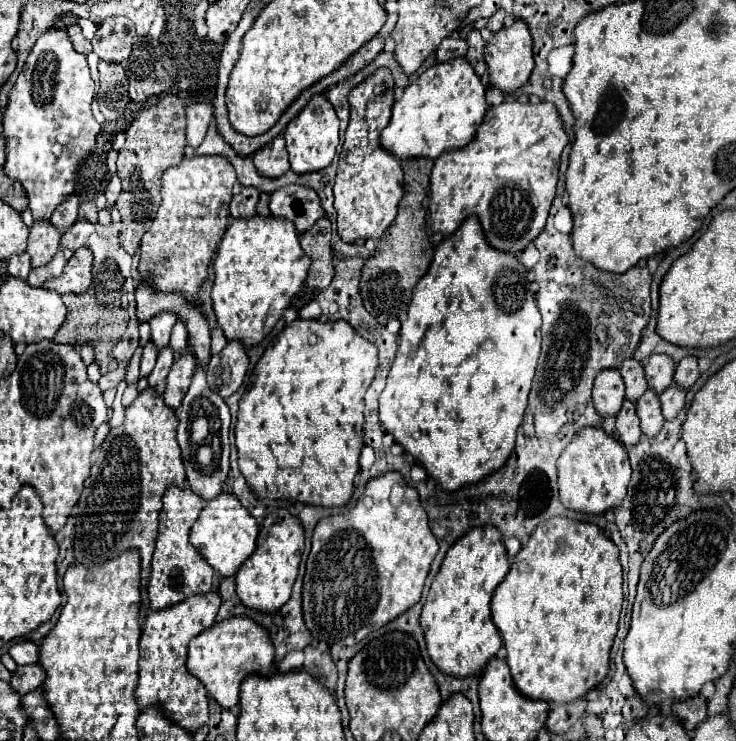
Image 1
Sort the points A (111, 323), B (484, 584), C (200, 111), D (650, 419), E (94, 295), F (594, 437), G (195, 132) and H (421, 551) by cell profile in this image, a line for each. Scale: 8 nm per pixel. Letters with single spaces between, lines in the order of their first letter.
A E
B
C G
D
F
H

